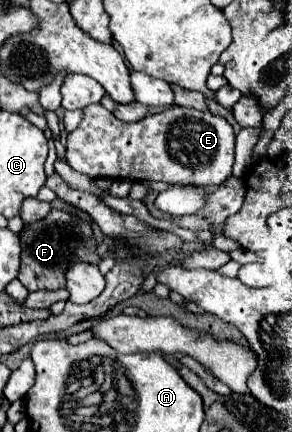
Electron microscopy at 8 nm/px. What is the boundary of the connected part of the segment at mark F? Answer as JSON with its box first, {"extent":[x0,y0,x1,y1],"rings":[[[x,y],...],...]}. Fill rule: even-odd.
{"extent":[19,209,101,291],"rings":[[[53,209],[43,221],[35,221],[21,231],[21,269],[19,281],[29,291],[43,291],[43,289],[61,289],[65,287],[65,269],[77,261],[99,263],[101,259],[95,255],[95,239],[91,231],[91,223],[69,215],[65,211]]]}

